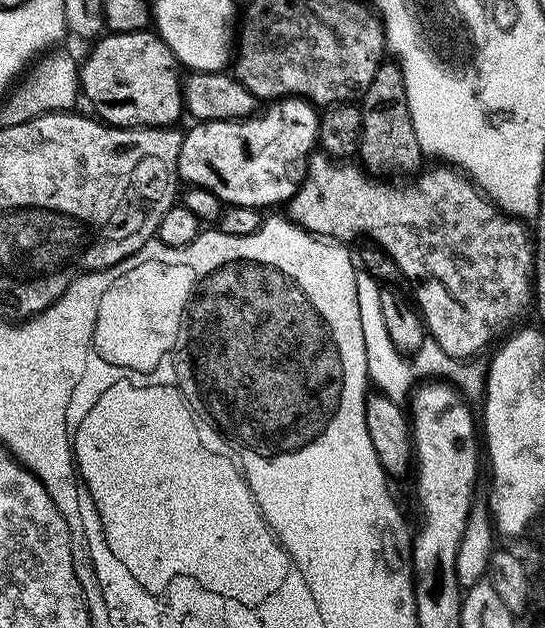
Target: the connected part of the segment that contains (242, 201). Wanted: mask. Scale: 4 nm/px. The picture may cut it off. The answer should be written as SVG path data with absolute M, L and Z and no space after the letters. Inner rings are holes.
M288 96L281 100L268 103L267 108L256 111L245 120L205 120L202 122L192 123L191 129L183 132L183 141L181 142L181 154L179 155L179 178L184 185L213 190L220 198L225 198L227 204L236 204L237 206L249 206L260 210L268 210L274 204L286 205L297 194L297 190L303 185L309 171L311 155L316 151L319 143L319 118L320 109L316 105L309 103L308 100L301 100L298 96Z

